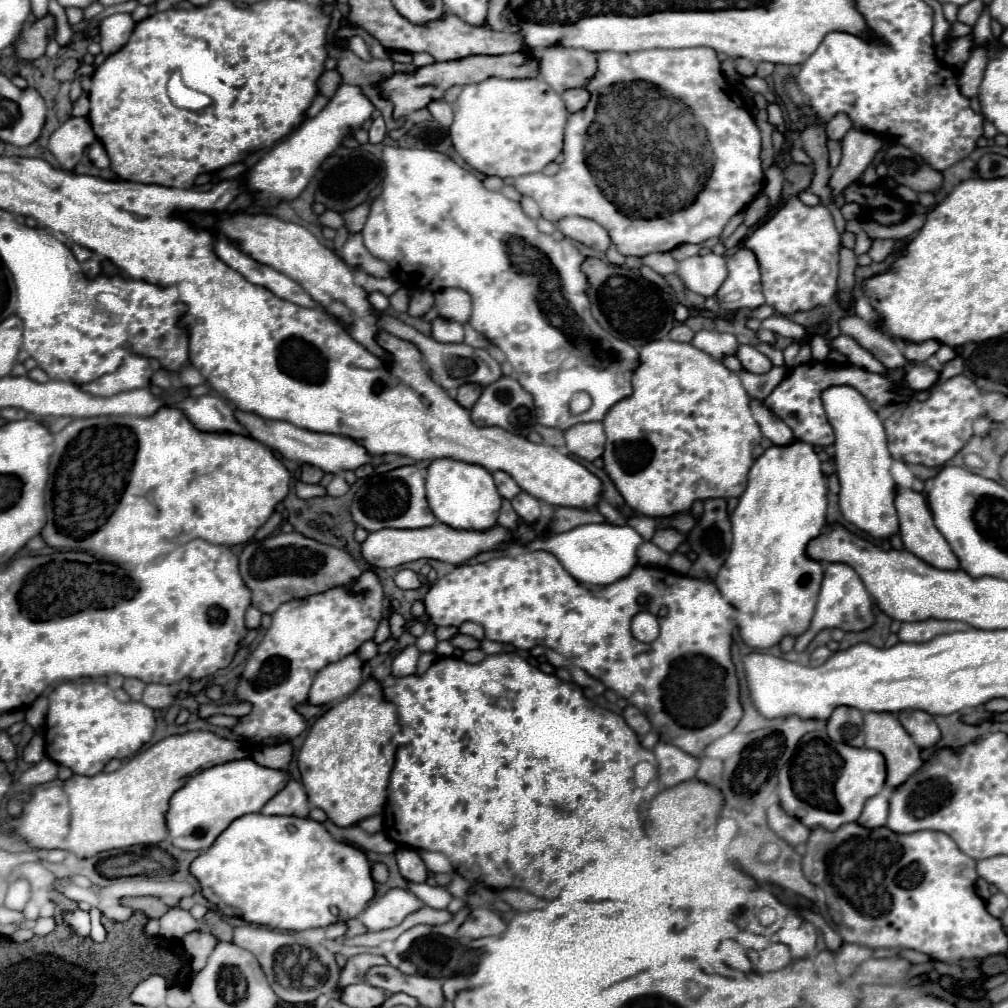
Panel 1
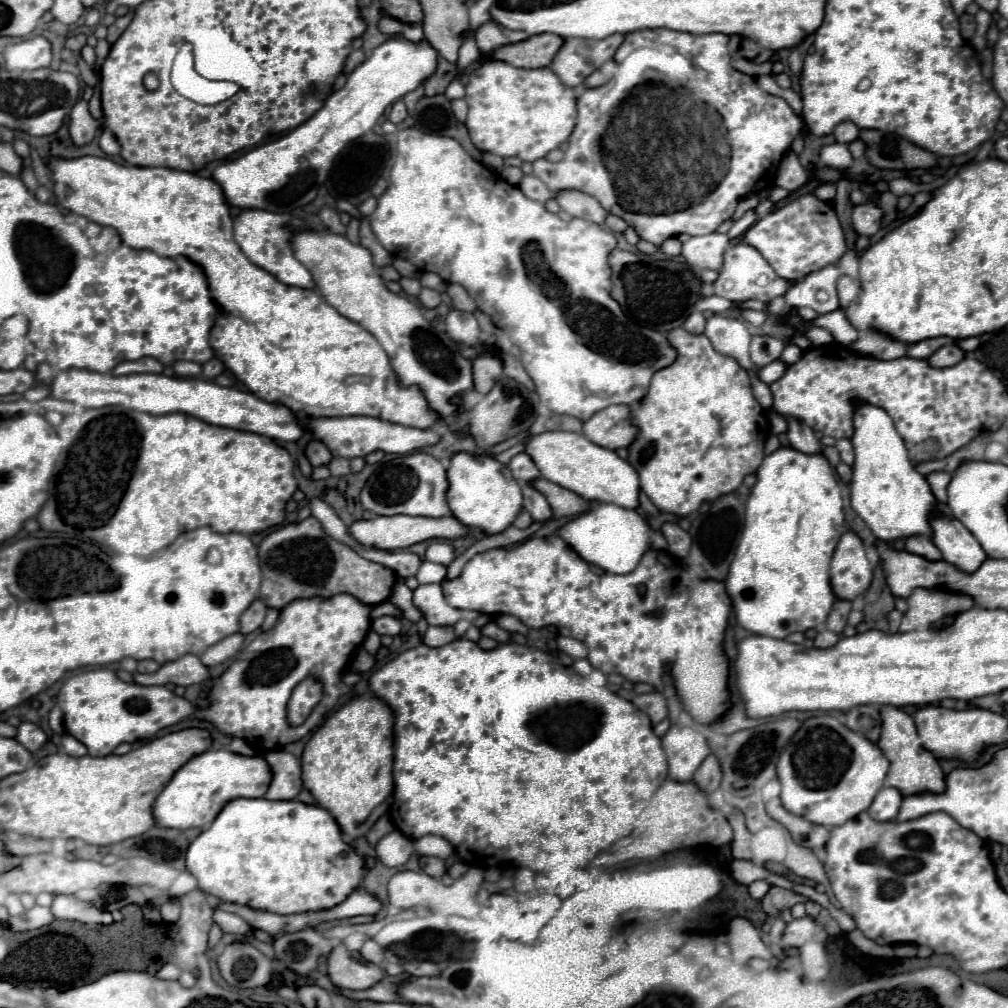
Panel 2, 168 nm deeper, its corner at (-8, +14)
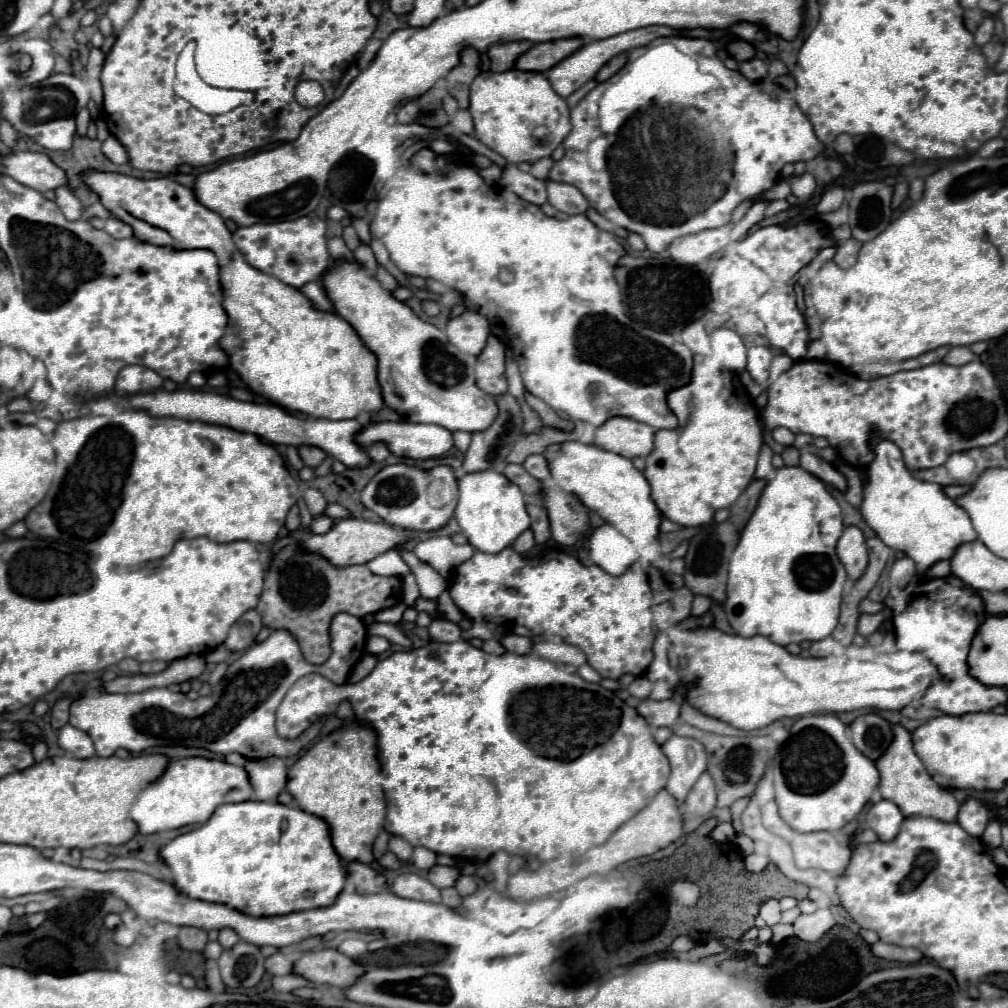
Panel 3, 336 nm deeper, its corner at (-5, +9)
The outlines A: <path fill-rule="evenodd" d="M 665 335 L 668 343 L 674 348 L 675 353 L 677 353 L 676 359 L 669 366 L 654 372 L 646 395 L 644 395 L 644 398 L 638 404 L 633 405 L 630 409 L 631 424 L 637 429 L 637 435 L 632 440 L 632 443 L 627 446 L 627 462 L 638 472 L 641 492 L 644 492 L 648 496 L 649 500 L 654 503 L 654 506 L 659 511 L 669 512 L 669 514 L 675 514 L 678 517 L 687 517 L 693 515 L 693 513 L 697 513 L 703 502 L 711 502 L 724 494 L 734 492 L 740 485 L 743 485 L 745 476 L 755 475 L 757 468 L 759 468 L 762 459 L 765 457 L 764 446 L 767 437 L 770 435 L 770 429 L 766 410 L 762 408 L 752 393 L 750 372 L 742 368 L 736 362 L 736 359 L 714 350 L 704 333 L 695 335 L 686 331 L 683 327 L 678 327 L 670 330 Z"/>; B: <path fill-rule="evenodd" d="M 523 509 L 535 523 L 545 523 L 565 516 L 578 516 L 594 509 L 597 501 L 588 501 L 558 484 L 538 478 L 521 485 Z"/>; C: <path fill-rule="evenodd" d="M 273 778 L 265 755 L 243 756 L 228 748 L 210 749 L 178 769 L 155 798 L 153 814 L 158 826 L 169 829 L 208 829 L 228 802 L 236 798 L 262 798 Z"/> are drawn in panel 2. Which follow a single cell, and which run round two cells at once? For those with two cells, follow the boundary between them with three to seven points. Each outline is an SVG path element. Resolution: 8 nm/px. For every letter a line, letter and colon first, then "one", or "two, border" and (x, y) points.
A: one
B: two, border (531, 482), (549, 504), (553, 518)
C: one

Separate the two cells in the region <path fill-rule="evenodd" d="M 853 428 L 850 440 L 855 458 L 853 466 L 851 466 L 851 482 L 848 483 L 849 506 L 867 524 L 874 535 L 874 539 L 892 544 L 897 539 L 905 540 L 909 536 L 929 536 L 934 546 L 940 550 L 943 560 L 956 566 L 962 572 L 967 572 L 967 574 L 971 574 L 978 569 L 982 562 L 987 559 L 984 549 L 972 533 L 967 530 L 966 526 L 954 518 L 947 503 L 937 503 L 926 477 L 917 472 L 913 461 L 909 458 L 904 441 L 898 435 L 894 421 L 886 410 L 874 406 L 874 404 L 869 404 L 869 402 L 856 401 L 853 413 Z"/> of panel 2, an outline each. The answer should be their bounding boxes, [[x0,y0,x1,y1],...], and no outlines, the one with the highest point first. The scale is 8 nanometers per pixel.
[[849,401,937,544],[929,503,987,574]]

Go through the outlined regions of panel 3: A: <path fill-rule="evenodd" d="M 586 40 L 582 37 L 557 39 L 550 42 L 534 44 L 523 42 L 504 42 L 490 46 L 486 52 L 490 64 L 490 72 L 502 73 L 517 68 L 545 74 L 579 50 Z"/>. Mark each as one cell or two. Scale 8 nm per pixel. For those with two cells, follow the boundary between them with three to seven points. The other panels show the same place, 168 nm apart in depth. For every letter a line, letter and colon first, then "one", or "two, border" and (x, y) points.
A: two, border (534, 44), (515, 62), (515, 67)

